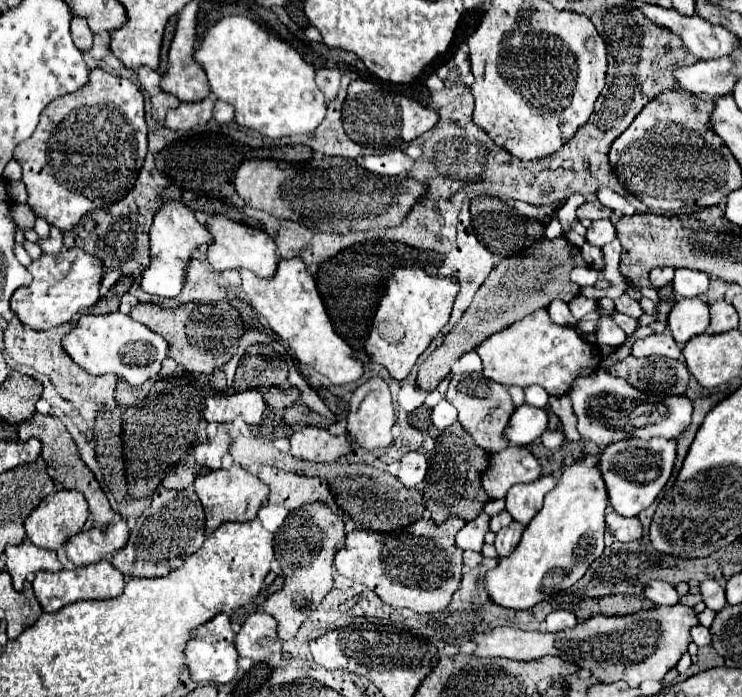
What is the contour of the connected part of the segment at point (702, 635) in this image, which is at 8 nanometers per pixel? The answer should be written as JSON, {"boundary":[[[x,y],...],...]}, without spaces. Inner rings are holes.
{"boundary":[[[702,624],[694,626],[694,628],[692,628],[692,640],[694,640],[696,646],[706,646],[706,644],[710,644],[710,630],[704,628]]]}

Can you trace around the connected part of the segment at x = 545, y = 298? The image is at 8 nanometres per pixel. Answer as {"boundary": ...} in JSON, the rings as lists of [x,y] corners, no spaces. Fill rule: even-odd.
{"boundary":[[[558,236],[556,240],[542,238],[534,242],[526,252],[504,258],[486,278],[486,282],[480,286],[474,302],[470,308],[464,312],[460,322],[446,334],[442,346],[438,346],[418,368],[416,376],[416,386],[424,392],[434,390],[444,376],[450,372],[452,364],[466,354],[468,350],[478,348],[482,340],[488,336],[504,330],[506,326],[514,324],[516,320],[522,320],[530,316],[538,308],[546,308],[554,298],[560,298],[564,302],[570,302],[578,292],[580,286],[572,284],[570,280],[570,270],[576,266],[584,266],[584,260],[580,256],[580,250],[572,246],[564,236]],[[460,352],[460,354],[458,354]]]}

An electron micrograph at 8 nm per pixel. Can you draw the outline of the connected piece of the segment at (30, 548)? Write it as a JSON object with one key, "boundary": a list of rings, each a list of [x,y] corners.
{"boundary":[[[24,540],[16,546],[6,546],[6,570],[12,576],[14,590],[22,590],[24,580],[28,580],[32,574],[46,570],[46,572],[60,572],[62,564],[56,556],[56,552],[44,550],[34,546],[32,542]]]}

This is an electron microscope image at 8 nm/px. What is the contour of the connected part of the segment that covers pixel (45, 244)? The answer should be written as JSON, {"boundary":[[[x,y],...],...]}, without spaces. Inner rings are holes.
{"boundary":[[[50,228],[50,238],[48,240],[40,240],[40,248],[44,254],[56,256],[62,250],[62,232],[58,232],[58,228]]]}

